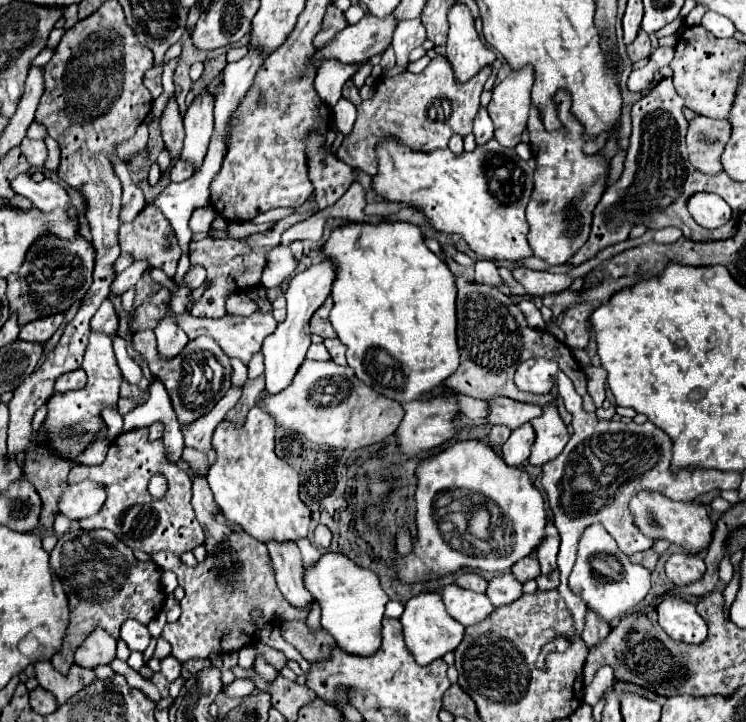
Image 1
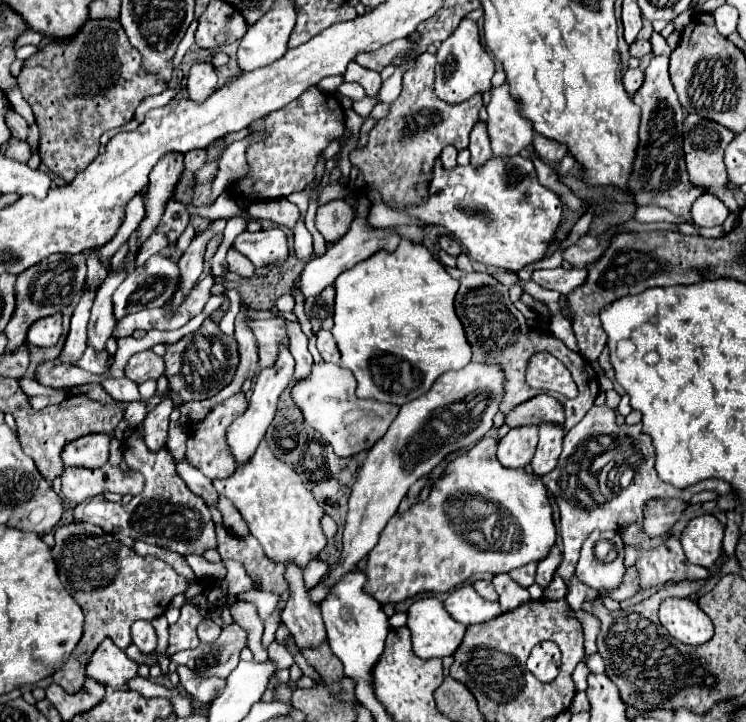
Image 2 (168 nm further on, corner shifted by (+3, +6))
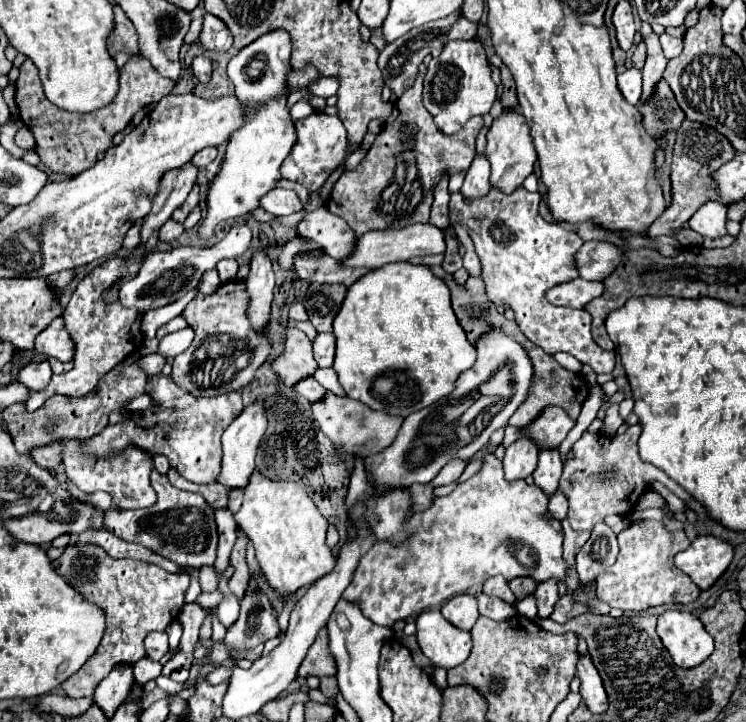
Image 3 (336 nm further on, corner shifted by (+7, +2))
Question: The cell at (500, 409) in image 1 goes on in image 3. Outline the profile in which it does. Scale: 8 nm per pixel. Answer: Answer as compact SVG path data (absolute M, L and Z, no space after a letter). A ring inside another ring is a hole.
M547 406L545 410L539 412L539 418L535 418L535 422L527 426L527 430L515 430L513 426L507 426L503 444L509 446L517 438L529 436L539 448L555 448L565 440L567 432L573 426L575 426L575 420L571 420L563 408Z

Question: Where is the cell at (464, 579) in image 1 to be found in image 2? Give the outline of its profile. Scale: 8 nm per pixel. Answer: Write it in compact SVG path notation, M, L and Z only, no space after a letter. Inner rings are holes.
M479 580L479 582L475 582L475 584L473 584L473 588L475 588L475 590L479 592L479 596L481 596L481 598L485 598L485 600L491 600L491 602L495 602L495 600L499 598L491 582L485 582L485 580Z

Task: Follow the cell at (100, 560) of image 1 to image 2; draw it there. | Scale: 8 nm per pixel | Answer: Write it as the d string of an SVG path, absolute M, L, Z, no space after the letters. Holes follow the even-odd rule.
M71 522L67 526L59 526L55 530L55 548L51 552L63 586L79 602L87 618L85 634L75 648L75 654L71 654L69 662L53 674L55 684L69 694L77 694L87 678L85 666L99 644L105 638L111 638L115 646L125 650L133 642L131 624L135 620L153 620L163 616L173 596L187 590L189 580L155 556L137 556L131 548L117 544L111 534L93 524Z

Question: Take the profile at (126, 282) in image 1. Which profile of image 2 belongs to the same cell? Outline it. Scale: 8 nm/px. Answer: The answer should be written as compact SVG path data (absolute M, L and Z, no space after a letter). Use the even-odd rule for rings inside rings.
M155 232L155 234L143 244L143 250L139 252L139 262L137 262L137 266L141 266L151 254L163 252L163 250L167 248L167 244L169 244L169 238L167 238L163 232Z

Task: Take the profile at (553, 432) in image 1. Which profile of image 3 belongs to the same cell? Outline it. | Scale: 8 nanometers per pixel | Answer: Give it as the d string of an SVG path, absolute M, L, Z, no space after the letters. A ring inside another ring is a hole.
M543 448L539 452L539 462L537 462L537 468L533 472L533 480L547 496L557 490L561 466L563 464L561 464L561 456L559 456L559 448L555 448L555 450Z

